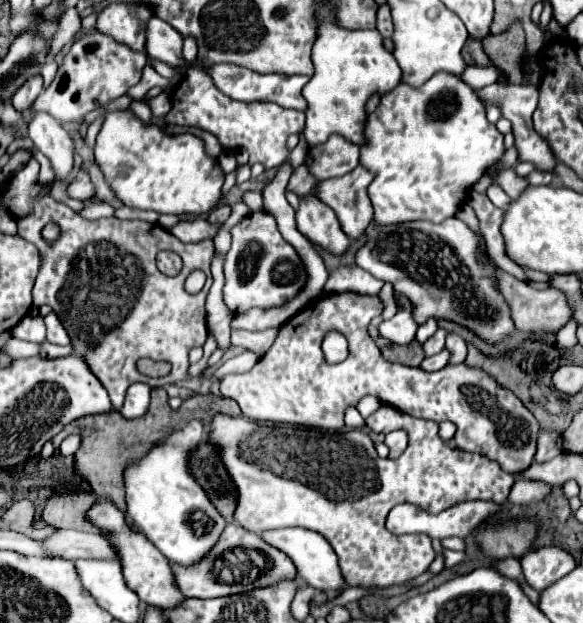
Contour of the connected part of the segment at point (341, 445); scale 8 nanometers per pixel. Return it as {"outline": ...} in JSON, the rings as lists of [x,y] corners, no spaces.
{"outline":[[[382,404],[374,414],[366,418],[366,426],[372,432],[388,434],[390,430],[401,428],[408,434],[406,452],[396,460],[382,460],[376,454],[372,438],[356,428],[350,432],[324,432],[316,428],[298,428],[298,426],[272,426],[250,422],[244,416],[230,418],[218,414],[210,424],[210,442],[216,444],[222,452],[222,462],[230,472],[238,488],[238,512],[236,522],[250,532],[266,532],[276,528],[300,526],[322,534],[334,552],[340,558],[340,570],[348,584],[374,584],[374,586],[392,586],[404,584],[418,578],[428,570],[434,560],[432,538],[424,536],[394,536],[384,528],[384,516],[398,502],[410,502],[426,508],[430,514],[440,514],[442,510],[466,502],[466,500],[492,500],[496,504],[506,502],[512,484],[516,478],[502,470],[494,460],[464,452],[458,448],[448,448],[438,438],[438,424],[430,420],[412,418],[400,414],[400,410]]]}

